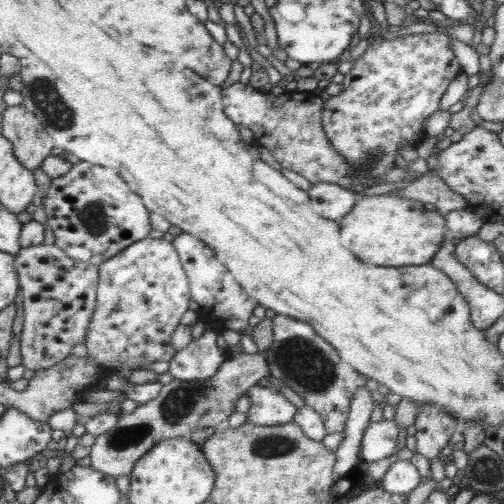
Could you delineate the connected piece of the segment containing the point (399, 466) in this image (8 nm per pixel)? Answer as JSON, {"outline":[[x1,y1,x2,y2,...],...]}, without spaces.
{"outline":[[396,460,380,481,384,490,392,494,408,495,421,478,416,466,410,461]]}

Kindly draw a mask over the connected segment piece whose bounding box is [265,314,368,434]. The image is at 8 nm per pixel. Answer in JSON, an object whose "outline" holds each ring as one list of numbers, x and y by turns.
{"outline":[[276,314,272,318,272,325,273,343,265,351,269,373,282,380,305,404,320,414,326,434,342,432,346,426,353,394,366,387,368,378,344,362,329,342,316,335,310,324]]}

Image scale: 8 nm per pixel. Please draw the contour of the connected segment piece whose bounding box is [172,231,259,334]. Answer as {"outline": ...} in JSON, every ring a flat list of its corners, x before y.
{"outline":[[183,231,174,237,172,245,189,280,191,299,199,304,197,316,205,323,207,329,217,334,223,334,228,329,242,333,248,331,249,318,259,304,255,298,249,297,244,292,233,274,216,259,214,250,211,250,199,238]]}

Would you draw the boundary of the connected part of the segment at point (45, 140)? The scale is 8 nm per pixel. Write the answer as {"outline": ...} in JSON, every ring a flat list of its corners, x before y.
{"outline":[[22,104,7,106,4,109,1,135,12,143,13,153,18,162,31,171,41,167,42,161,51,154,50,151,55,146,53,138,44,130,42,123]]}

